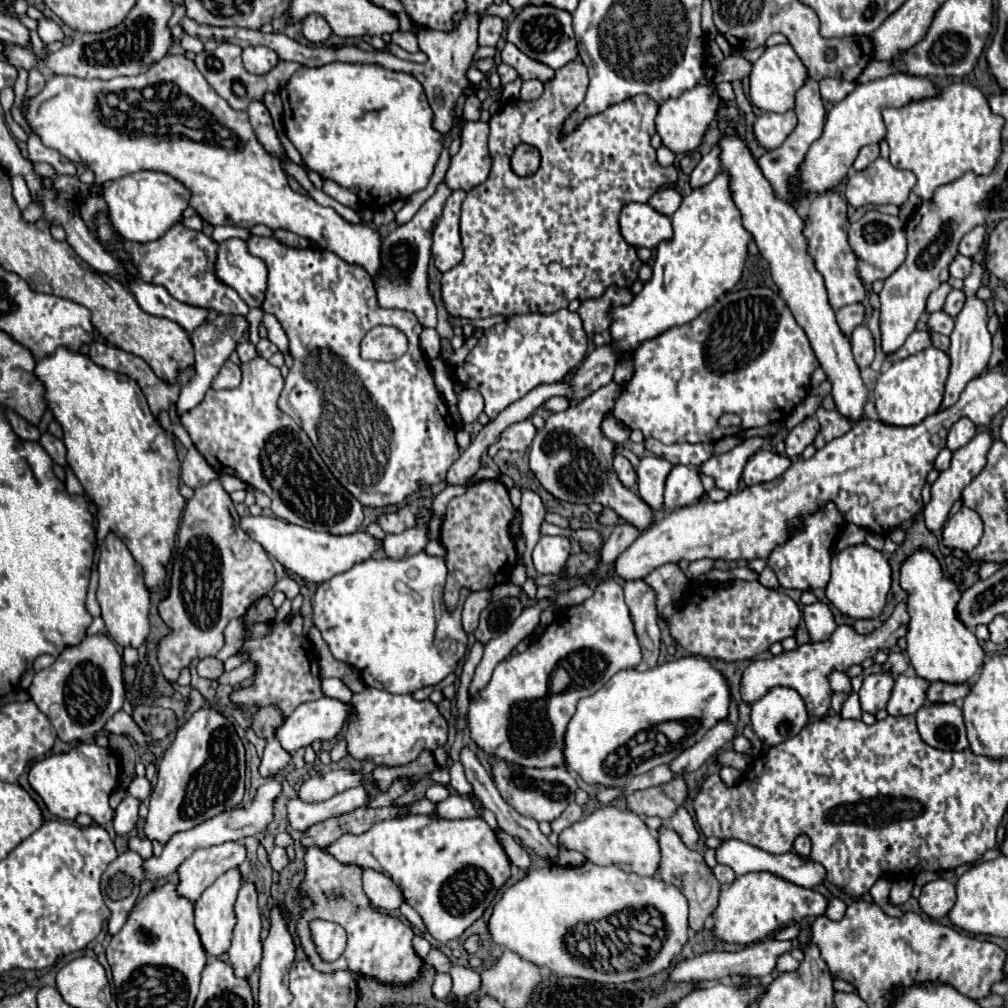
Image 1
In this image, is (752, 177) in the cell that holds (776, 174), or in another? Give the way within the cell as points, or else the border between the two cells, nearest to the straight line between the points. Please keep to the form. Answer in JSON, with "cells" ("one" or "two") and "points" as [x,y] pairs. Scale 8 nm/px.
{"cells":"two","points":[[757,159],[762,173],[772,184],[776,195],[780,199],[788,201],[790,205],[798,207]]}

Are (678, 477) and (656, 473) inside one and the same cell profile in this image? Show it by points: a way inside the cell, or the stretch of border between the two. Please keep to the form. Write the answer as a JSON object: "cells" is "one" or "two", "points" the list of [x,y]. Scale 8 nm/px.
{"cells":"two","points":[[663,511],[666,477],[668,477],[668,473],[670,473],[670,471],[672,470],[673,465]]}

